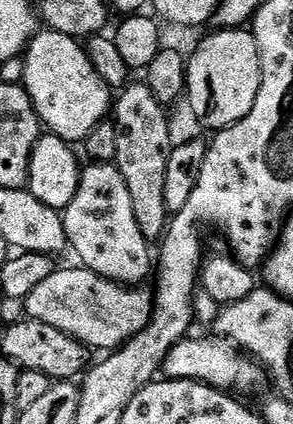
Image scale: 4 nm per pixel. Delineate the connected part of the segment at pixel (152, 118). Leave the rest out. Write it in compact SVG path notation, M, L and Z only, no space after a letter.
M141 80L130 81L115 98L115 121L119 132L115 165L123 180L127 180L131 208L135 208L135 224L139 224L139 232L150 240L160 239L171 221L165 199L167 160L171 160L175 145L173 130L169 127L169 113L165 105L155 100L155 92L151 92L151 88Z

